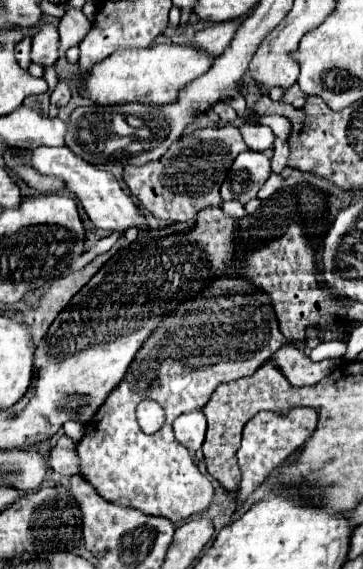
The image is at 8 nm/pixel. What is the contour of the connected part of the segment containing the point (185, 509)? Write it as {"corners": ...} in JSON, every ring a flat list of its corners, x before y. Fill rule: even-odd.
{"corners":[[241,272,223,274,223,278,215,278,211,286,205,286,199,298,183,302,183,306,179,306,175,314,163,318,163,322,159,322,159,326,151,332,151,338,143,342,139,354,135,354,135,362,131,362,127,374,123,376,123,382,119,382,115,392,107,396,107,402,103,402,101,410,87,424,87,436,77,444,81,474,107,502,131,506,149,516,163,516,173,524,179,524,181,520,189,518,191,514,203,512,209,506,209,502,213,500,213,486,199,472,193,458,189,456,189,450,175,440,171,422,185,412,201,410,219,384,251,376,287,342,279,330,271,300,263,292,251,292,255,288,255,284,243,280],[145,398,153,398,155,402,159,402,167,414,167,424,151,436,141,432,135,418,135,408]]}

